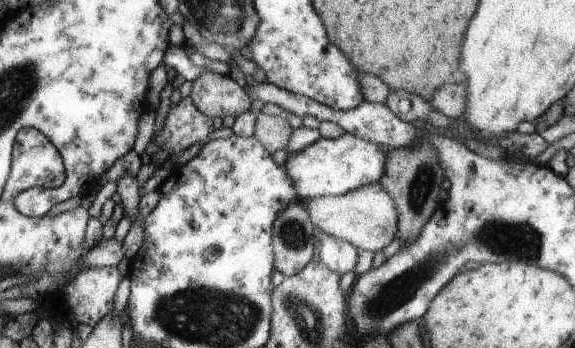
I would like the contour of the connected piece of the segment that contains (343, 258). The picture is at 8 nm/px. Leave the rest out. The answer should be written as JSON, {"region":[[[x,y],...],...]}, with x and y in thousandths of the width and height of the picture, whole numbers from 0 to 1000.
{"region":[[[577,672],[558,681],[553,736],[560,756],[588,787],[612,782],[623,759],[623,716],[602,690],[581,684]]]}

